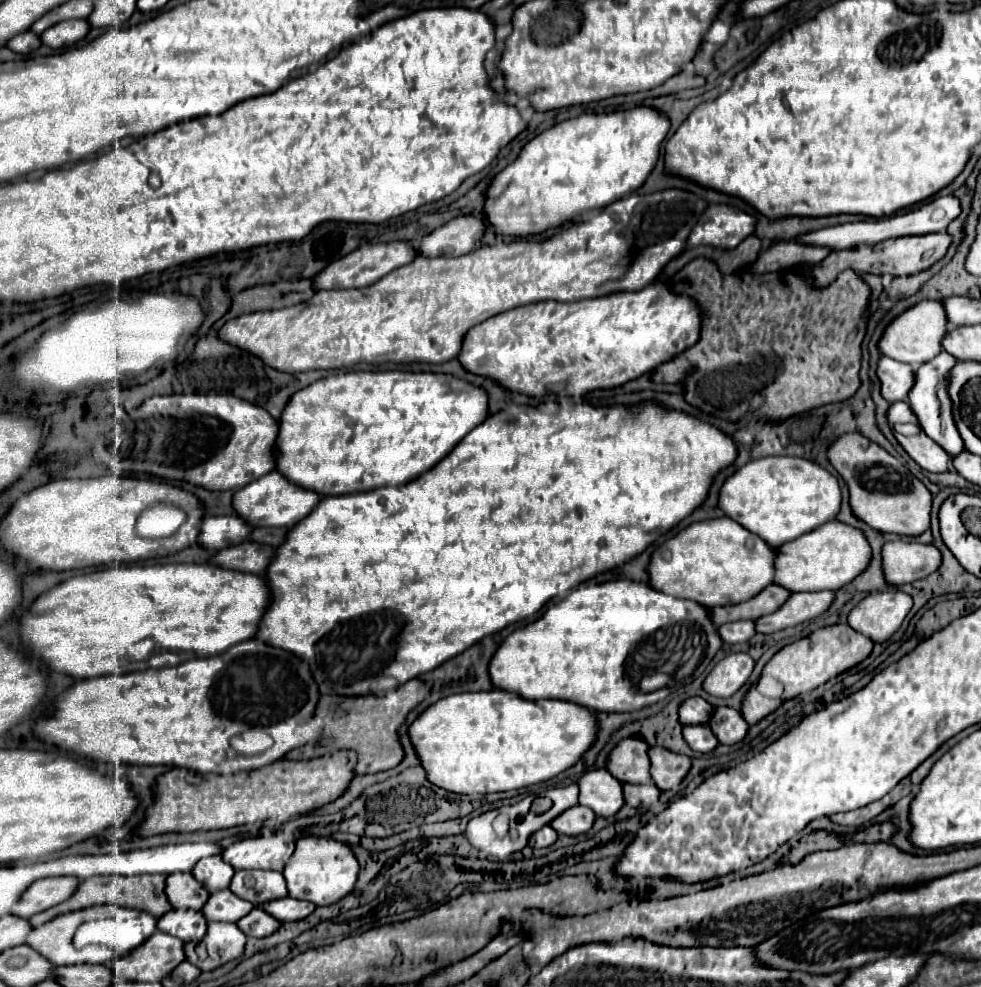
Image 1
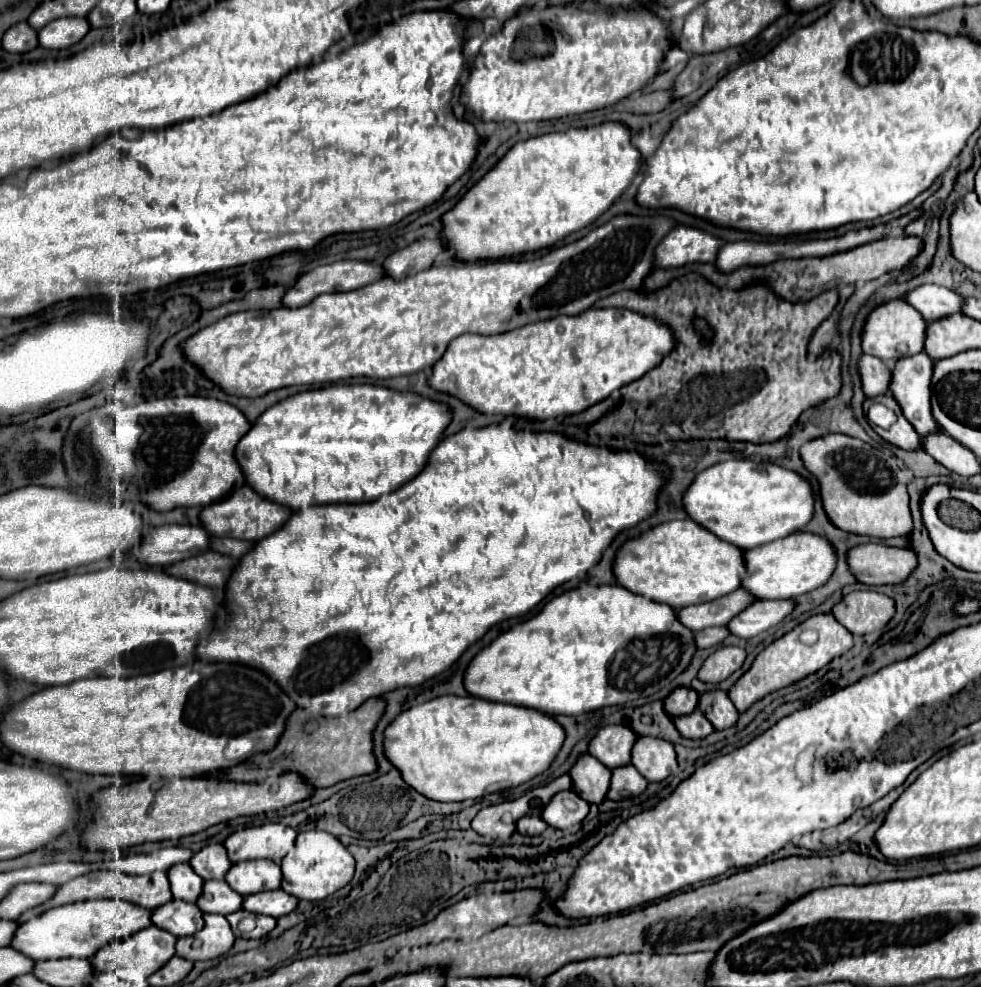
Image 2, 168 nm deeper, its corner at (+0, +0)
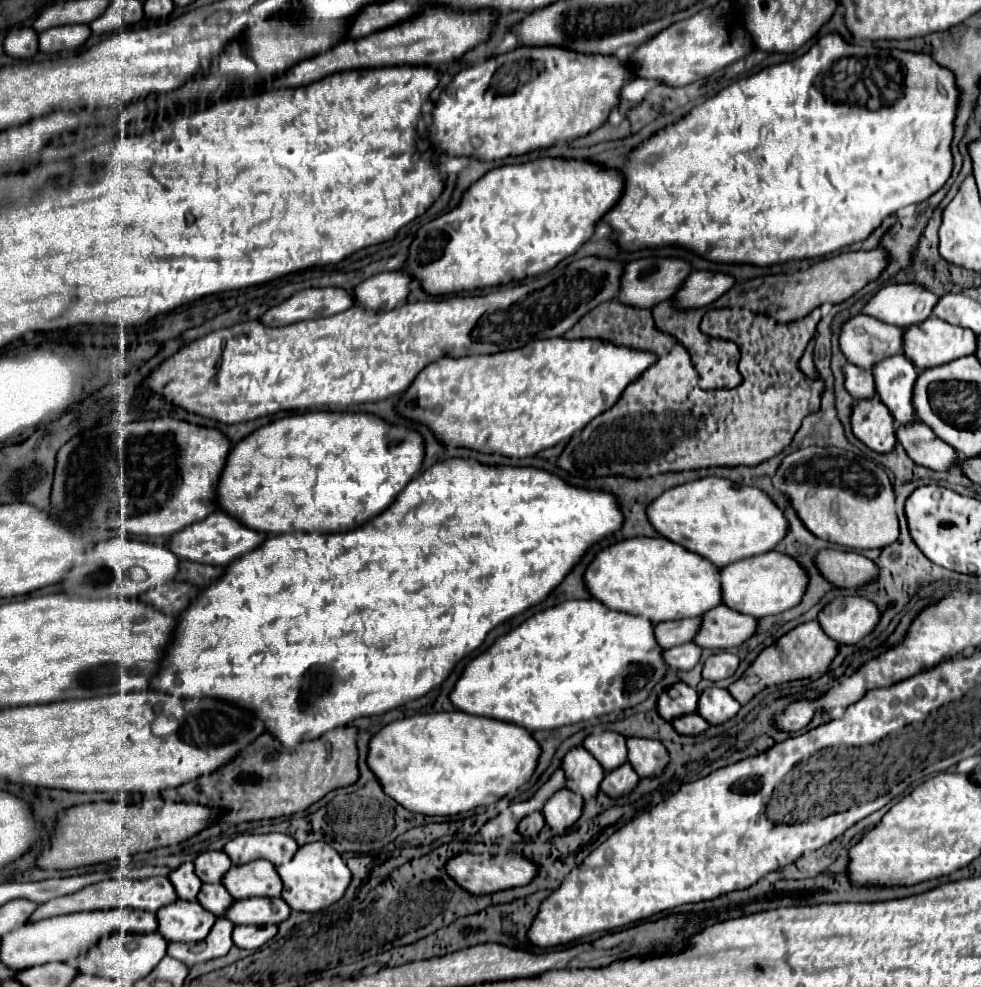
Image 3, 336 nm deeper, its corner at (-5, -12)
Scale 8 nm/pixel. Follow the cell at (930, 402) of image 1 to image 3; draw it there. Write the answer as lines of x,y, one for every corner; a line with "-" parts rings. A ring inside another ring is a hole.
887,357
875,365
875,387
879,399
897,417
897,425
911,425
917,421
913,407
913,387
919,377
919,369
905,357

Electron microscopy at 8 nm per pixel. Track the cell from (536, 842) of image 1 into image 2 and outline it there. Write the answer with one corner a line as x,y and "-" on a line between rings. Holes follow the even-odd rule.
526,815
516,823
516,829
520,835
540,835
542,831
546,831
546,823
540,817

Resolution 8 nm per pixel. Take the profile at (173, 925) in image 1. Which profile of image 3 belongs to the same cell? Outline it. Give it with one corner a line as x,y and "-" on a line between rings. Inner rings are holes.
177,901
175,905
167,905
157,913
159,933
167,941
175,943
197,943
209,935
215,917
203,911
197,901

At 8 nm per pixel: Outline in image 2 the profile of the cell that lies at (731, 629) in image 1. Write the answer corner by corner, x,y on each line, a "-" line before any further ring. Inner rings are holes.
710,627
710,629
700,629
694,633
694,643
698,645
698,649
706,649
706,647
714,647
716,643
720,643
724,637
728,635
728,631
724,627

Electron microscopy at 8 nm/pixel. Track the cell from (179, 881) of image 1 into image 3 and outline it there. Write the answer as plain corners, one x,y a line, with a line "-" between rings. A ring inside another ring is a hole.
183,863
179,869
173,869
169,873
169,879
171,879
179,899
183,899
183,901
195,901
197,899
197,893
201,889
201,881
193,873
193,863

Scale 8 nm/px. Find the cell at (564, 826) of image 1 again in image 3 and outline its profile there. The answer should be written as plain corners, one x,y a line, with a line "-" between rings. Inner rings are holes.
571,789
557,791
551,799
547,799
543,807
547,825
557,833
565,833
569,827
573,827
579,821
581,813
583,813
583,797
571,793

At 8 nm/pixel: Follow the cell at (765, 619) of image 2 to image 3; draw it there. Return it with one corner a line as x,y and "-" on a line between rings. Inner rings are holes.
717,605
703,615
703,633
693,643
709,649
731,649
743,645
757,633
759,619
743,615
727,605

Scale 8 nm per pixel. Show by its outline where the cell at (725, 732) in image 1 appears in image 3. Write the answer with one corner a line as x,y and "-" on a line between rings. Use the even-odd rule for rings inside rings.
709,687
699,697
697,713
709,723
709,725
721,725
737,715
741,705
729,695
725,689

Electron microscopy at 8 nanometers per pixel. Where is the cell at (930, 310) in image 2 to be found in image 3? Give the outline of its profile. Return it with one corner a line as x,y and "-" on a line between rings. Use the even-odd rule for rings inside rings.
917,283
889,284
882,288
863,309
891,325
911,327
927,321
939,297

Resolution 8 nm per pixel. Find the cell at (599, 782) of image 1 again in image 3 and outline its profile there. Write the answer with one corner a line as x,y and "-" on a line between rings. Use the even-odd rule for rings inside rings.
575,747
563,757
563,771
567,789
579,791
585,799
595,799
599,795
605,771
583,747

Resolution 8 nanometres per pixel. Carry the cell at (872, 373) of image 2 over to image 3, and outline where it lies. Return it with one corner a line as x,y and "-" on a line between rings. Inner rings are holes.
847,363
843,367
845,371
845,389
857,399
873,399
877,397
877,389
875,389
875,377
871,371
867,369
859,369
853,363

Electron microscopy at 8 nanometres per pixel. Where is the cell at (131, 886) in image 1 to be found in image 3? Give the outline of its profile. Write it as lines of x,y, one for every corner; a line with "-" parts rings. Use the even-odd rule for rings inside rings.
151,877
151,879
143,879
143,881
131,881
131,879
109,879
109,881
99,881
93,883
77,893
71,895
63,895
57,897
53,901
41,903
39,909
35,909
35,913
29,917
29,923
37,923
41,919
49,919
55,915
69,915
69,913
77,913
77,911
97,911
97,909
139,909
139,911
149,911
149,913
157,913
161,907
167,907
171,903
177,901
177,893
175,887
171,885
171,881
167,877

